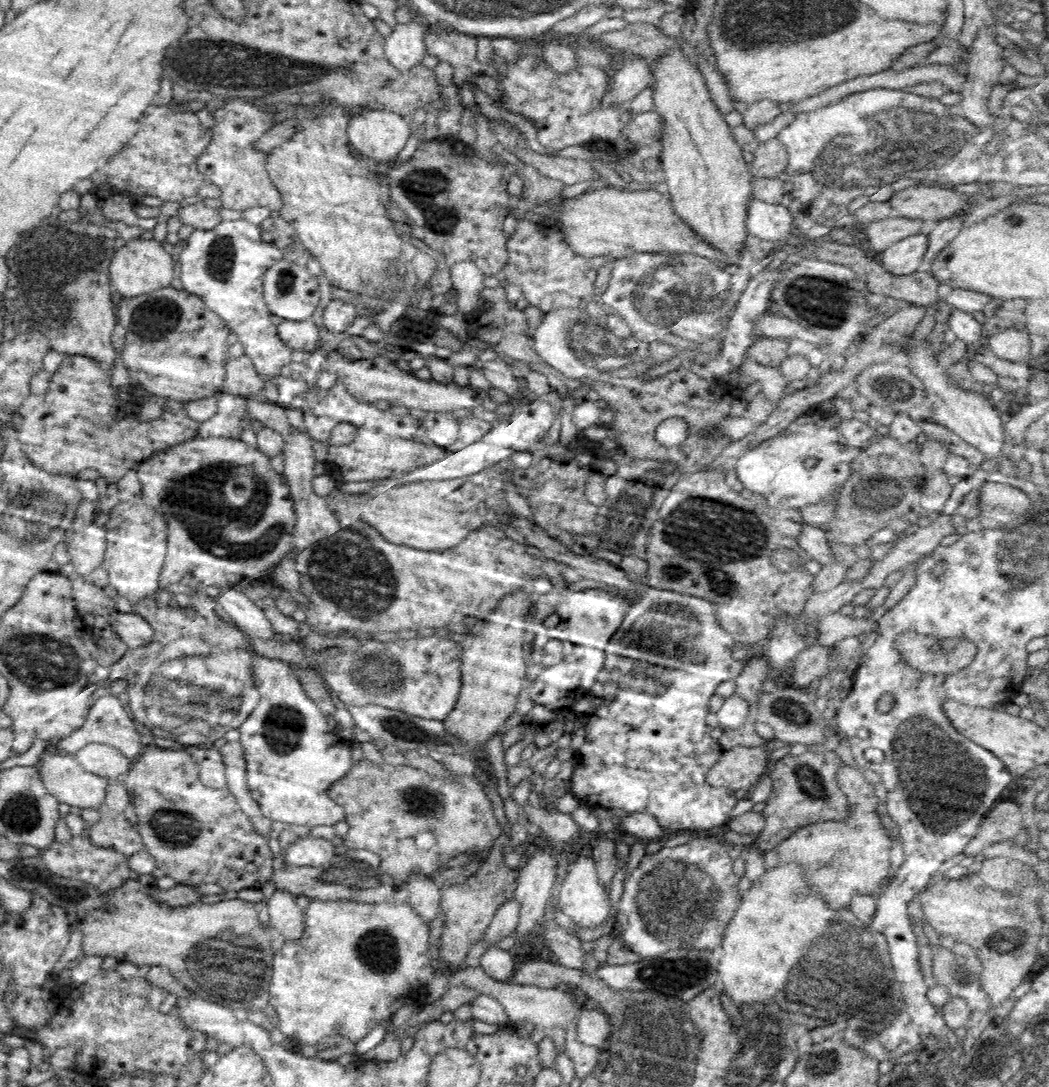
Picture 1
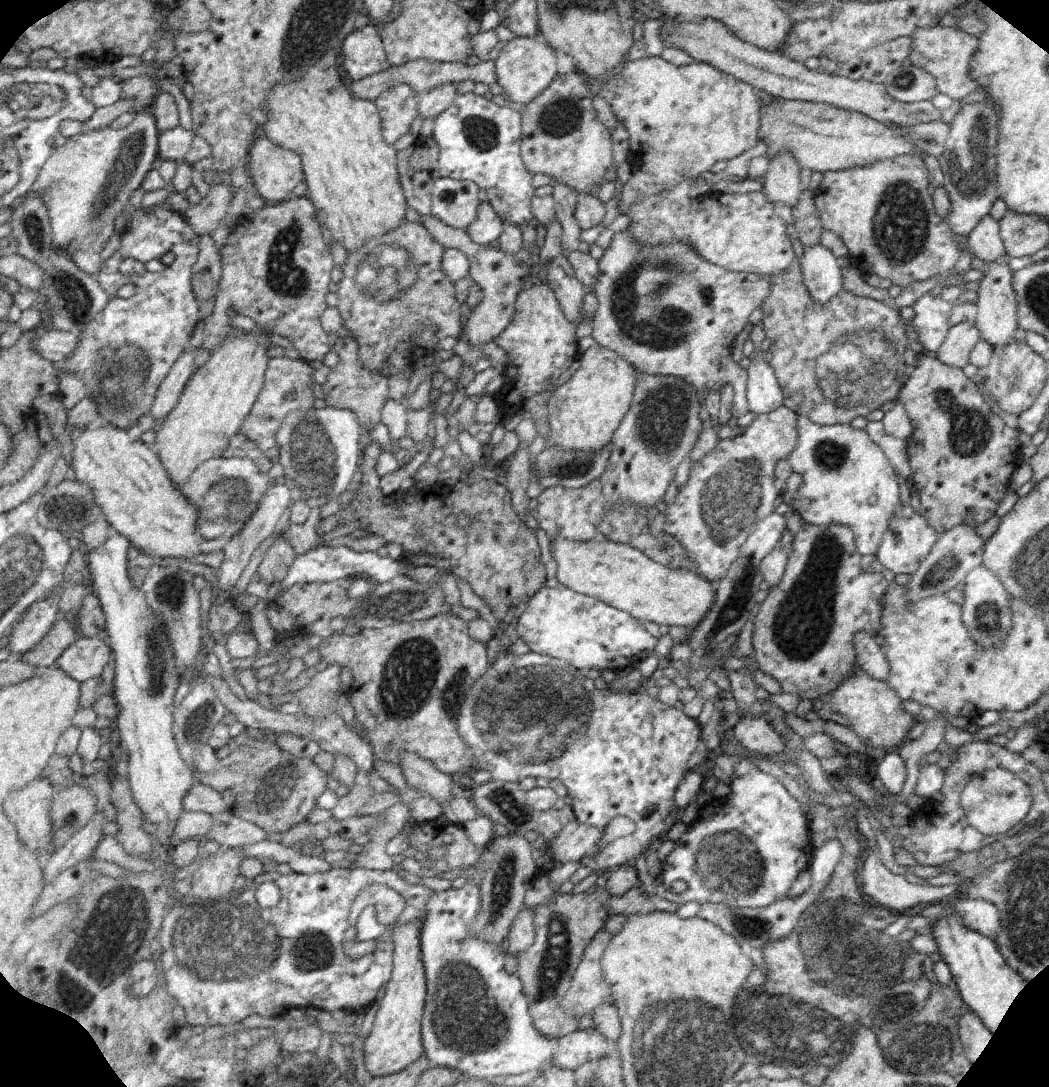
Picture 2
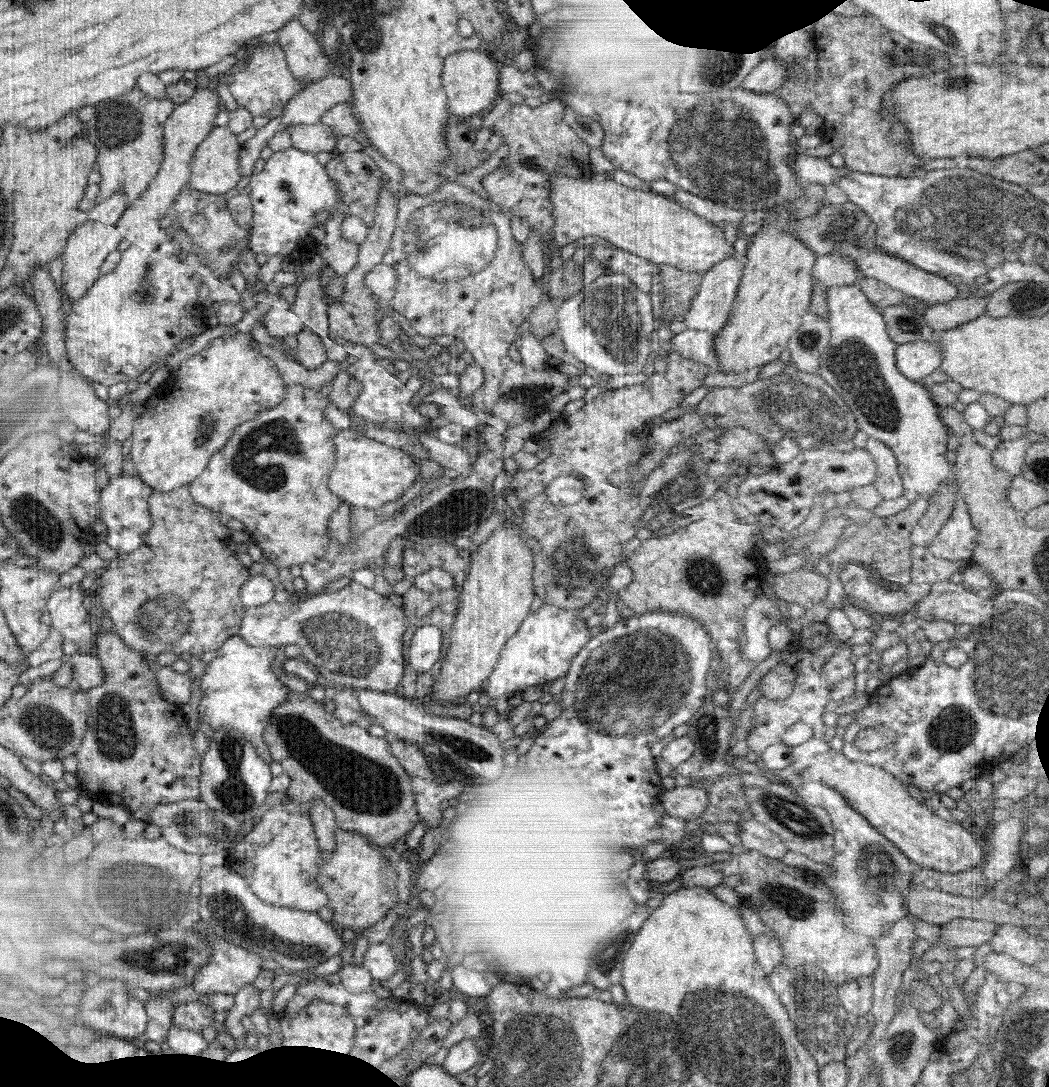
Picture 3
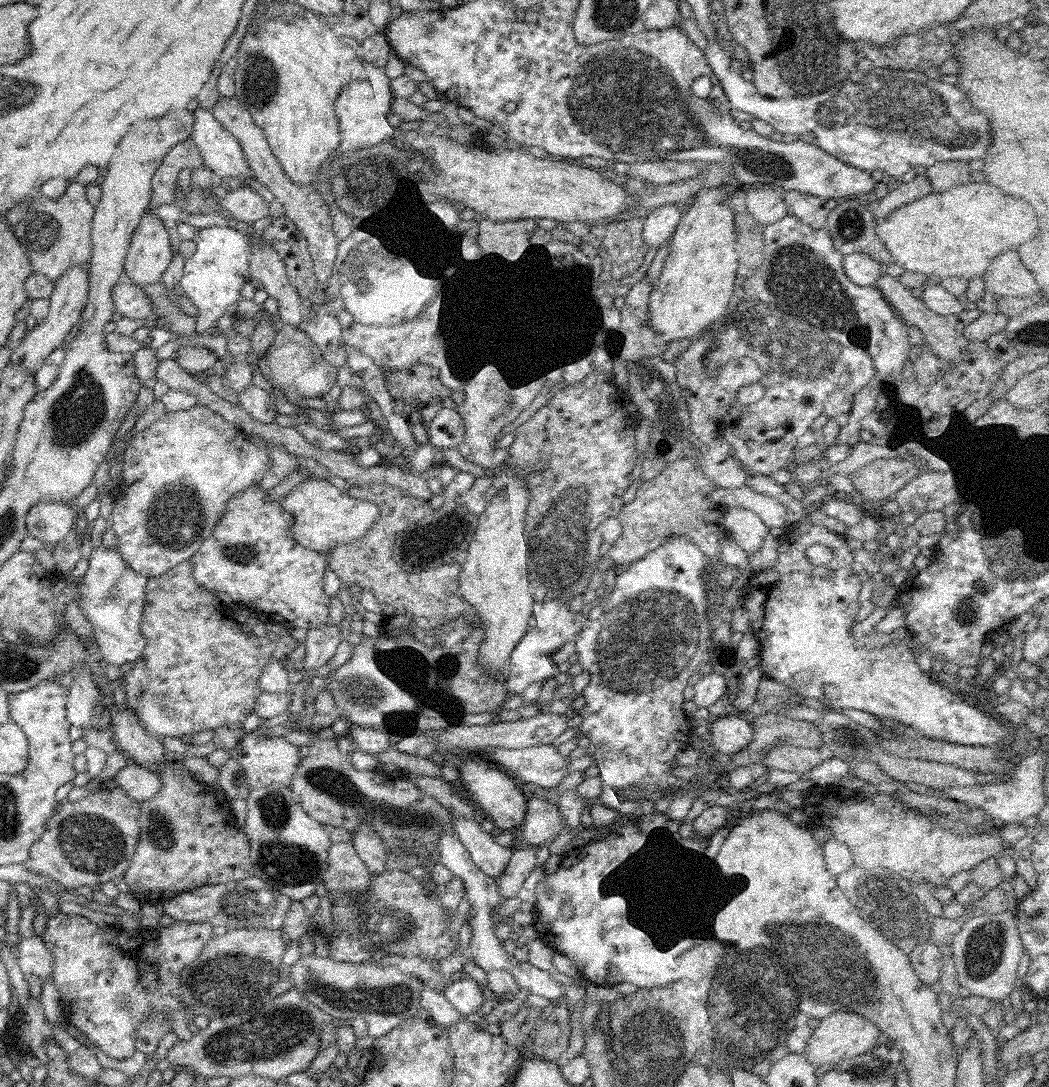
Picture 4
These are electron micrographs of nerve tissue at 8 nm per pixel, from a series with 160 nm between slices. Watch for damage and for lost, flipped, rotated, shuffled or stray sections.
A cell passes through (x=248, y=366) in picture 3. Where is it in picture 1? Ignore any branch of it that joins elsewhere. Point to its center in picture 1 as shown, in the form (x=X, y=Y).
(x=136, y=543)

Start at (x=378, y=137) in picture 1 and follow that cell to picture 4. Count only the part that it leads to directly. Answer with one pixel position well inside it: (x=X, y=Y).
(x=367, y=115)

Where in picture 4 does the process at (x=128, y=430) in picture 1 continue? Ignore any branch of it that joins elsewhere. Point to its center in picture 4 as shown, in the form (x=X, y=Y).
(x=67, y=431)

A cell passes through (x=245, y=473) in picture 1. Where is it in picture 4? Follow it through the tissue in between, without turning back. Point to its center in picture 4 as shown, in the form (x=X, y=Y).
(x=251, y=556)

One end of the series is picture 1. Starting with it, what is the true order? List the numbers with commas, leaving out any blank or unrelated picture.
1, 2, 3, 4

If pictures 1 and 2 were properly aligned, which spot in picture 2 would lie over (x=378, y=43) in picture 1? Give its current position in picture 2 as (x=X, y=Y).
(x=206, y=126)

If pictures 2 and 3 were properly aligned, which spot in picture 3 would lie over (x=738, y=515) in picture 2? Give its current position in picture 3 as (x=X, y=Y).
(x=350, y=660)

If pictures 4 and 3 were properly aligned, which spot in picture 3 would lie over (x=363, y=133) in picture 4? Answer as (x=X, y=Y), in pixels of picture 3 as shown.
(x=452, y=91)

